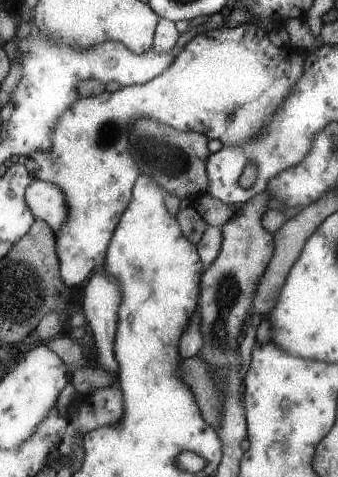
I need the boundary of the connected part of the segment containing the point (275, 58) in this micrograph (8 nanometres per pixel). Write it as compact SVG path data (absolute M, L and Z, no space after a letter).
M240 24L235 28L208 29L196 34L176 56L176 60L154 79L145 84L127 85L116 92L102 92L90 98L78 98L70 108L58 116L50 134L50 150L32 152L29 160L36 164L34 177L41 182L56 184L66 196L68 214L56 235L58 272L68 288L82 286L94 270L102 267L102 260L118 220L129 205L131 189L137 181L138 168L128 152L128 128L138 118L152 118L160 124L176 130L194 130L206 139L219 140L222 145L240 146L254 134L262 132L266 122L282 98L290 92L290 86L300 78L306 54L296 48L276 48L268 40L268 33L252 24Z

